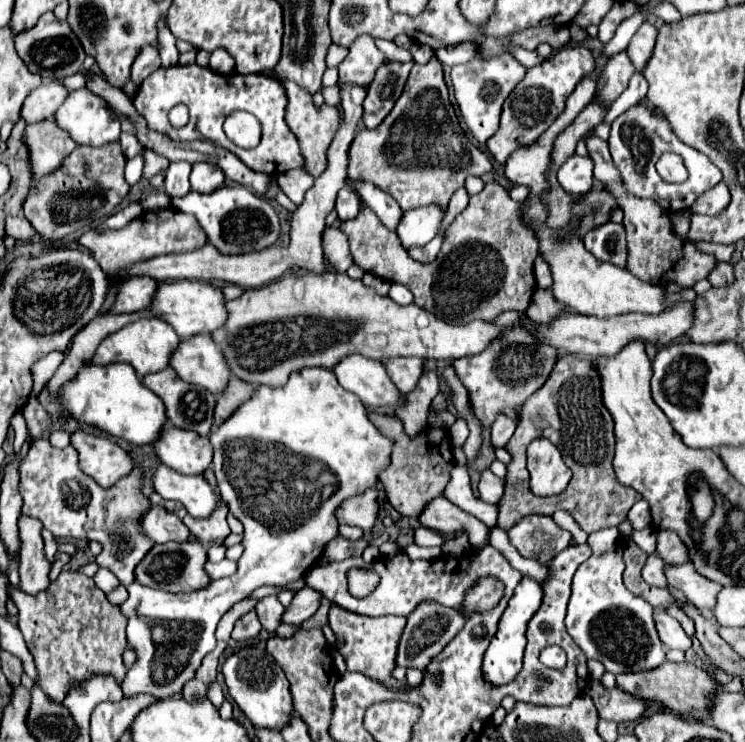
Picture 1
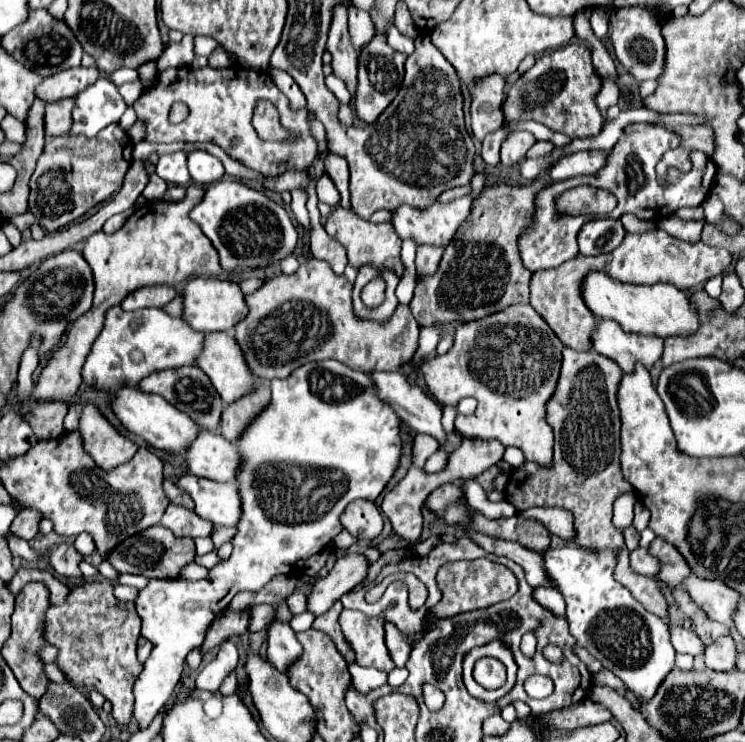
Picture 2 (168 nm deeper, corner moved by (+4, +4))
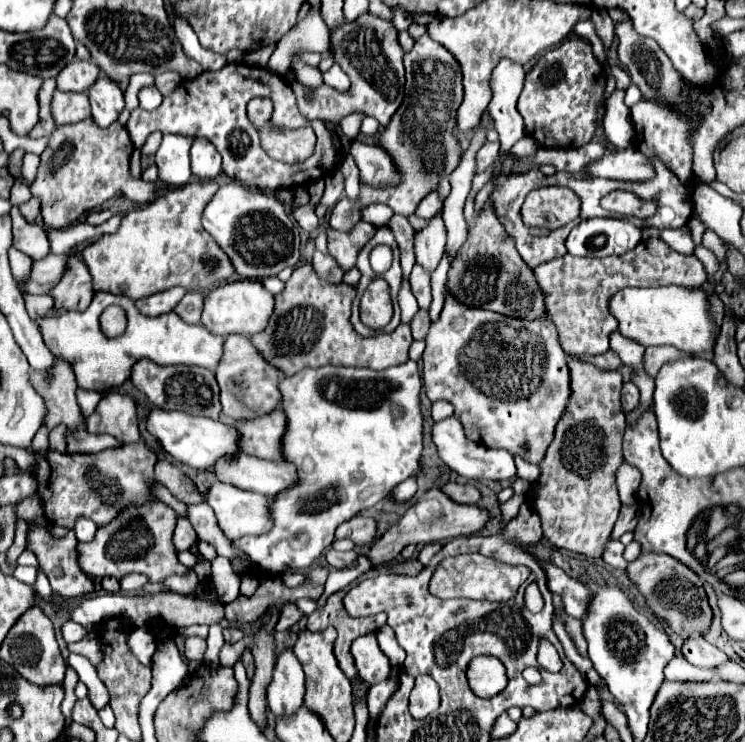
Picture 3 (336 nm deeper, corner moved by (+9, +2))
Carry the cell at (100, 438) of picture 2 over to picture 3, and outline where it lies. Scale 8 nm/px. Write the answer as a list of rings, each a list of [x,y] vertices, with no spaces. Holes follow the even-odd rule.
[[[110,393],[100,399],[96,411],[86,419],[88,433],[106,433],[120,441],[120,445],[130,445],[140,439],[136,425],[136,405],[128,395]]]

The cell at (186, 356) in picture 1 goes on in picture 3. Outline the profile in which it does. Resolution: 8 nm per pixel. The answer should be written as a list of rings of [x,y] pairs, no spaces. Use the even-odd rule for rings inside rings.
[[[234,333],[224,337],[224,355],[214,373],[220,387],[222,413],[232,421],[254,419],[258,415],[264,415],[266,411],[272,411],[274,407],[280,407],[278,381],[282,379],[282,375],[278,375],[278,371],[270,367],[270,363],[266,363],[262,355],[258,355],[246,335]]]

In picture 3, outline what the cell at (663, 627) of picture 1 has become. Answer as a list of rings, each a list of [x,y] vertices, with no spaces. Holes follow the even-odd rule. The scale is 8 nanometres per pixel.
[[[690,635],[684,643],[682,643],[682,647],[680,647],[680,653],[682,653],[682,657],[686,659],[686,661],[690,661],[692,665],[696,665],[696,667],[708,667],[708,669],[712,669],[714,665],[718,665],[718,663],[722,663],[722,661],[726,661],[728,657],[726,657],[726,653],[722,653],[718,647],[714,647],[714,645],[710,645],[704,637],[696,637],[696,635]]]

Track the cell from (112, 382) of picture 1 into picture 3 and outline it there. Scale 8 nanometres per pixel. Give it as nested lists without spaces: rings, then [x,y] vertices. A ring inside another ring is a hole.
[[[154,407],[146,417],[146,429],[152,437],[158,439],[164,451],[168,451],[176,461],[186,463],[188,467],[194,467],[194,469],[212,469],[220,457],[230,459],[238,453],[238,447],[236,447],[238,435],[232,425],[222,427],[220,421],[188,415],[184,411],[166,411],[166,409]]]

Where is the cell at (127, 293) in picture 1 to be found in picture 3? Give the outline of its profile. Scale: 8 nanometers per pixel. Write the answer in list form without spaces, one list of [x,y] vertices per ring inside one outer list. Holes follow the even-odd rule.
[[[172,287],[168,291],[160,291],[160,293],[154,293],[154,295],[148,295],[144,299],[138,299],[136,301],[136,309],[142,313],[142,315],[148,315],[148,317],[154,317],[154,315],[162,315],[166,311],[172,311],[178,301],[182,299],[182,295],[186,293],[186,289],[182,287]]]

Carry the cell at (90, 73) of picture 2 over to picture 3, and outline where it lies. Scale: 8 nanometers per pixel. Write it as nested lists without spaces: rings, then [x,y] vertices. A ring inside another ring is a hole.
[[[74,59],[74,63],[70,63],[64,71],[58,73],[56,89],[58,91],[84,93],[84,91],[88,91],[92,87],[92,83],[96,81],[98,73],[100,73],[100,69],[98,69],[96,63]]]

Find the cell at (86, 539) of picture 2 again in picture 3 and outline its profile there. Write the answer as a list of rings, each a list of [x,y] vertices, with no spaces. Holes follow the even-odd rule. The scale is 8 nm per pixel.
[[[78,519],[74,531],[76,531],[76,539],[80,543],[90,543],[94,539],[94,533],[96,533],[96,525],[90,523],[90,519]]]

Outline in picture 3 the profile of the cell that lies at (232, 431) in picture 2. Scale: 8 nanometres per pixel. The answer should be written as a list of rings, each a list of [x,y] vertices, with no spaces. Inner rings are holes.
[[[274,409],[250,421],[236,421],[234,429],[240,435],[238,447],[242,453],[280,461],[280,439],[286,429],[286,417],[282,409]]]

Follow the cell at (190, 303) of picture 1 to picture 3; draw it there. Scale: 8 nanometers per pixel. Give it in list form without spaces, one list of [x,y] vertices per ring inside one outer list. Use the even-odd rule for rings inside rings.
[[[234,279],[228,281],[226,285],[220,285],[212,289],[204,297],[204,309],[200,323],[212,333],[212,335],[230,335],[230,333],[242,333],[242,335],[252,335],[254,331],[262,331],[266,327],[266,319],[270,317],[274,305],[274,295],[268,293],[258,281],[248,281],[248,279]]]

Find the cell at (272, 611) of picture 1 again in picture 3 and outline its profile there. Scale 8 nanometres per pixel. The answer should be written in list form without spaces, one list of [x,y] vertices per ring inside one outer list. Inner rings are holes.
[[[286,647],[276,655],[272,681],[268,685],[270,711],[278,715],[292,715],[304,697],[304,673],[294,651]]]

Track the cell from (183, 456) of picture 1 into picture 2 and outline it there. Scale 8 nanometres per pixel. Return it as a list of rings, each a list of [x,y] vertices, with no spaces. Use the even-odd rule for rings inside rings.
[[[201,431],[195,443],[183,455],[193,475],[223,483],[235,481],[243,465],[243,457],[237,445],[211,431]]]

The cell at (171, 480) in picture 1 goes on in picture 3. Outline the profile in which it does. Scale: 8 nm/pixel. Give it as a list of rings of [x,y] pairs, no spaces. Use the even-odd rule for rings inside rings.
[[[214,483],[202,497],[214,509],[218,525],[228,539],[240,539],[242,535],[256,535],[270,529],[268,499],[258,493]]]

